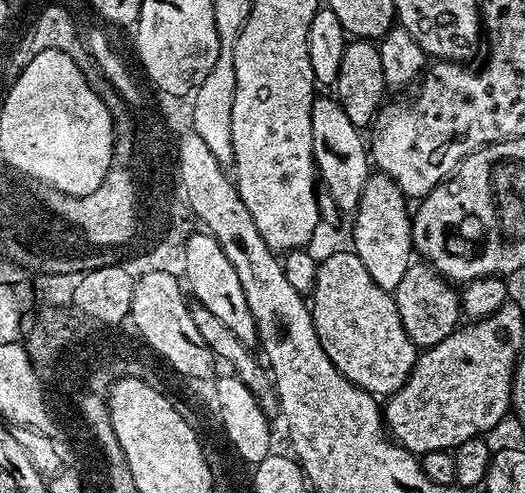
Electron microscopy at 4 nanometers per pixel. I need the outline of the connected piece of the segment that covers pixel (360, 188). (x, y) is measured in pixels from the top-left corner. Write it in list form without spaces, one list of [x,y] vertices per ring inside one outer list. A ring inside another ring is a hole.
[[[317,96],[310,111],[312,124],[312,154],[316,160],[319,180],[334,197],[334,202],[341,211],[359,210],[360,199],[370,176],[370,149],[362,138],[361,130],[350,123],[346,111],[340,106],[335,96]]]

